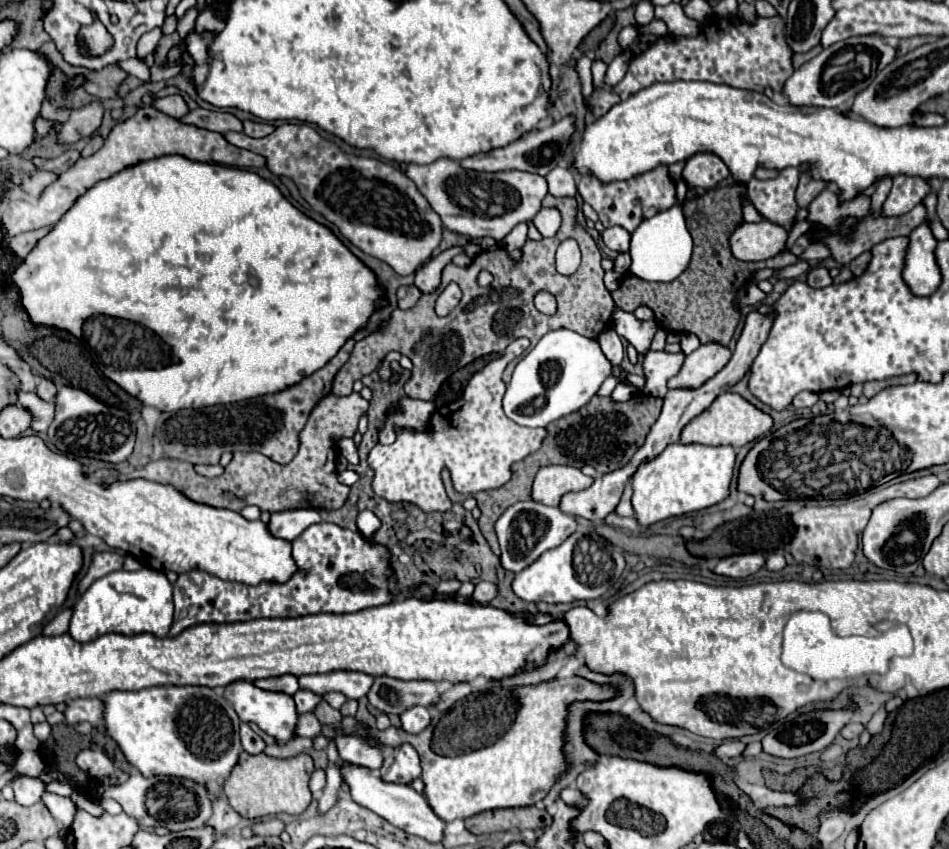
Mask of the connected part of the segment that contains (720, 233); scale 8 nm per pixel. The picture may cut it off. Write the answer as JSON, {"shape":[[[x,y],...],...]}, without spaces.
{"shape":[[[731,185],[731,187],[711,189],[705,195],[687,201],[683,211],[687,219],[687,229],[695,243],[689,267],[671,283],[649,283],[643,279],[629,277],[629,283],[635,283],[631,289],[627,289],[623,283],[617,291],[613,291],[613,301],[617,303],[617,307],[625,311],[635,311],[639,305],[647,305],[649,309],[653,309],[655,319],[663,329],[673,333],[693,333],[699,337],[703,345],[721,343],[727,347],[739,323],[739,311],[733,307],[733,297],[735,291],[745,285],[743,277],[739,277],[737,281],[737,271],[749,271],[751,277],[755,269],[763,269],[763,267],[783,269],[791,263],[797,263],[797,255],[791,253],[789,245],[787,245],[787,255],[777,255],[773,259],[757,261],[757,263],[743,263],[731,255],[729,235],[743,221],[741,193],[745,191],[747,191],[745,185]]]}

